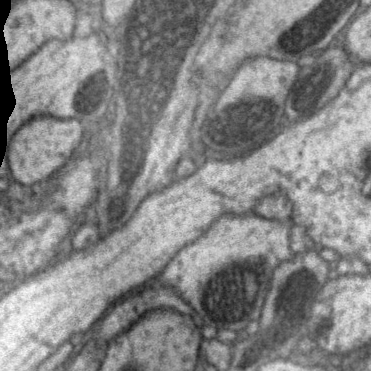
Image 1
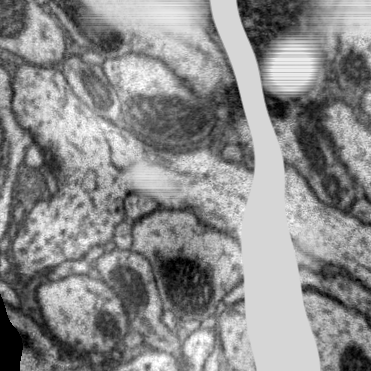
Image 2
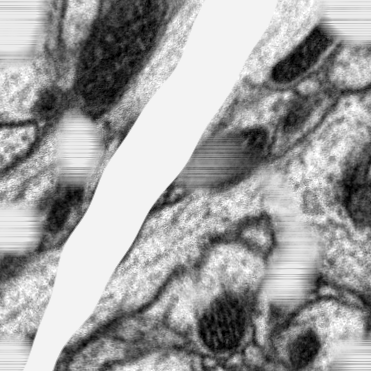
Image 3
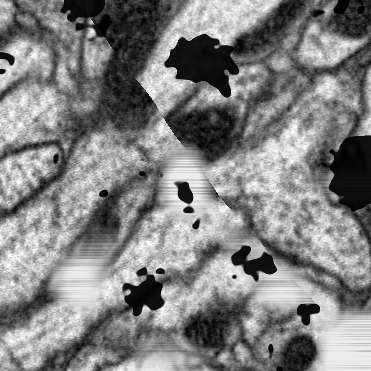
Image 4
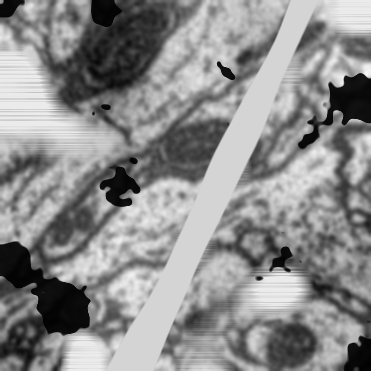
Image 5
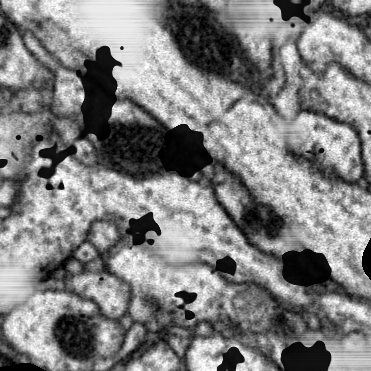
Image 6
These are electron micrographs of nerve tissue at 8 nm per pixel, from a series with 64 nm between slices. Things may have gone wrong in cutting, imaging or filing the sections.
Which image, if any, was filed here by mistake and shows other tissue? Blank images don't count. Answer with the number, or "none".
none

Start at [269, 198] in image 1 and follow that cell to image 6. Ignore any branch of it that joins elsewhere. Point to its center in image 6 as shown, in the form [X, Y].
[102, 235]

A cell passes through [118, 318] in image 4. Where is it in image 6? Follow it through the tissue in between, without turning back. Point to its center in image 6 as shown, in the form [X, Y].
[162, 296]

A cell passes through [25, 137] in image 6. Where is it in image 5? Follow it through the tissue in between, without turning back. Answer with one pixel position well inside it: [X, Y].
[364, 145]

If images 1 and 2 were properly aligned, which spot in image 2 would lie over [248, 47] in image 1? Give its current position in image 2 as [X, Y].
[149, 39]

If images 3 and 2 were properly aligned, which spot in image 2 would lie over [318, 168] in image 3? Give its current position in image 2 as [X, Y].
[81, 146]

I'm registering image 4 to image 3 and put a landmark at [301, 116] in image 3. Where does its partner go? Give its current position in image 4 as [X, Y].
[274, 92]

